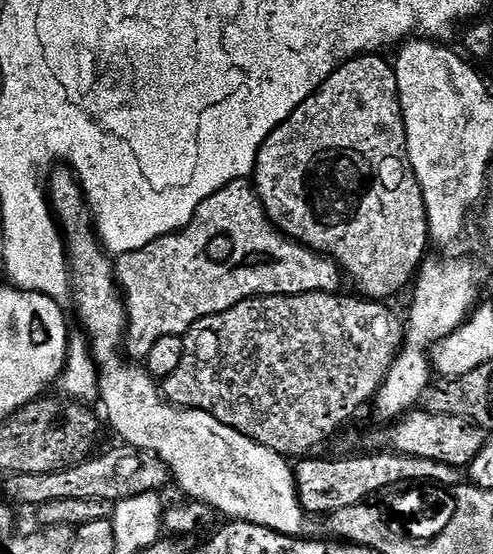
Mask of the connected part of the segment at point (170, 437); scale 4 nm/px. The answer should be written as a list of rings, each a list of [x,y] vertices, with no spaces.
[[[105,359],[103,366],[101,362],[99,398],[122,441],[158,458],[191,497],[188,499],[208,502],[224,510],[231,520],[268,526],[281,534],[300,533],[305,510],[296,493],[292,467],[287,467],[284,455],[241,436],[241,432],[221,424],[204,410],[165,404],[156,379],[143,368],[115,366],[111,359]]]

